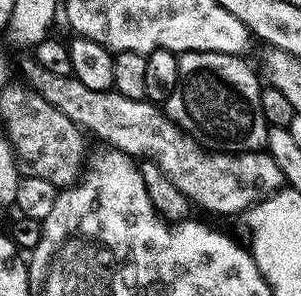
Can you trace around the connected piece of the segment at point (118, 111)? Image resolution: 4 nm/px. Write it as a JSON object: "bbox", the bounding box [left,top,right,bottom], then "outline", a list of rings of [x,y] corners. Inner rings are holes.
{"bbox":[20,56,284,216],"outline":[[[31,56],[22,60],[21,76],[20,79],[26,87],[41,94],[50,105],[61,110],[67,118],[90,135],[95,134],[101,141],[111,145],[109,147],[114,151],[123,152],[132,158],[150,157],[165,170],[170,181],[198,209],[201,207],[223,216],[237,213],[240,215],[284,185],[280,167],[269,152],[236,152],[208,148],[169,119],[160,105],[151,101],[129,99],[114,89],[91,90],[75,77],[53,74]]]}

